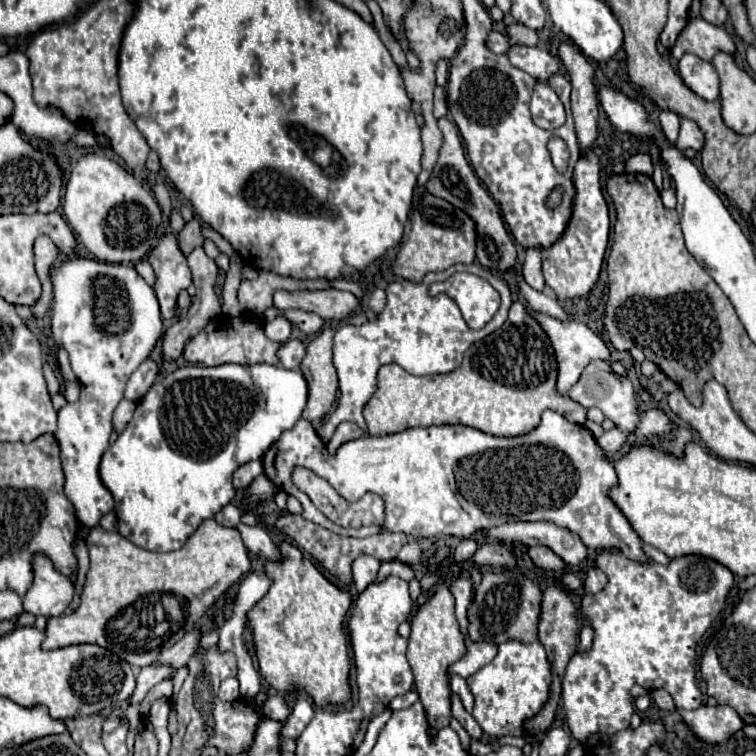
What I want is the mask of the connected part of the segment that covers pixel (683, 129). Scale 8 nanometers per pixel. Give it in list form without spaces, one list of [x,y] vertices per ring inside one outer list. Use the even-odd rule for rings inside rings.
[[[680,118],[680,134],[678,134],[676,146],[680,150],[694,148],[696,152],[700,152],[704,148],[704,134],[702,134],[702,130],[698,128],[698,124],[694,120]]]

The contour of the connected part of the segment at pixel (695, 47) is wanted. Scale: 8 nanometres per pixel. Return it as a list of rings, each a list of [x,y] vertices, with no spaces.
[[[690,18],[688,26],[678,36],[670,54],[674,58],[682,58],[688,52],[710,62],[716,56],[716,52],[726,52],[734,56],[736,44],[724,28],[714,26],[702,18]]]

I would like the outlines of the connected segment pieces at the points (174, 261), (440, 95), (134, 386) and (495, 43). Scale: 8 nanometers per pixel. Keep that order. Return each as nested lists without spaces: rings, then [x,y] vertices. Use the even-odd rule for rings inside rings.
[[[162,234],[156,248],[150,252],[148,262],[156,274],[156,296],[160,302],[162,318],[174,318],[178,292],[188,288],[192,282],[186,256],[180,252],[178,242],[172,234]]]
[[[436,88],[434,90],[434,116],[442,118],[448,114],[448,104],[446,104],[446,90],[444,88]]]
[[[154,358],[144,360],[140,368],[130,376],[124,396],[132,402],[138,402],[150,390],[150,386],[158,380],[158,376],[160,376],[160,362],[156,362]]]
[[[490,32],[490,36],[486,38],[486,46],[496,54],[504,54],[510,48],[510,42],[508,36],[504,36],[502,32]]]

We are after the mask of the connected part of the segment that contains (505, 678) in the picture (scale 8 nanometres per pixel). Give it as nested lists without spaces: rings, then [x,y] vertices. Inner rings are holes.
[[[508,640],[498,646],[496,658],[482,666],[476,674],[468,678],[468,686],[476,698],[472,716],[482,726],[488,736],[524,736],[524,722],[538,714],[550,696],[550,662],[546,658],[544,646],[536,642]]]

